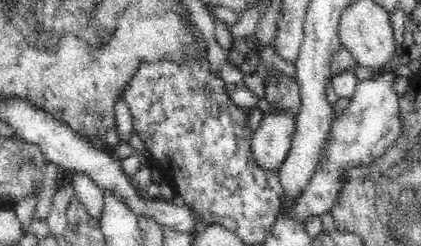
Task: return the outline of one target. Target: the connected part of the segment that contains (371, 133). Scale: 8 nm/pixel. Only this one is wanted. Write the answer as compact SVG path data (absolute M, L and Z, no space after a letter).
M392 71L378 73L375 79L360 82L351 96L350 106L336 113L330 120L330 128L318 162L314 166L314 174L310 176L308 185L298 195L288 197L284 192L280 198L279 212L286 211L300 225L309 223L313 216L321 217L334 208L345 183L345 174L350 169L372 166L396 142L402 132L400 97L393 89L395 74Z

